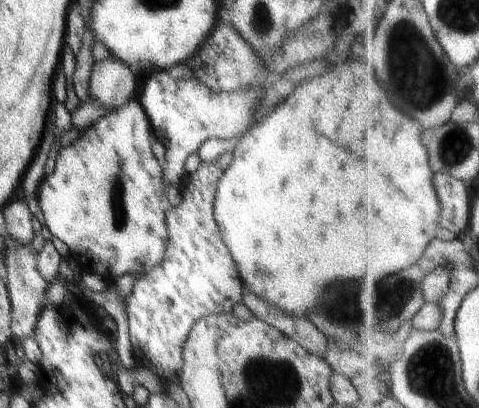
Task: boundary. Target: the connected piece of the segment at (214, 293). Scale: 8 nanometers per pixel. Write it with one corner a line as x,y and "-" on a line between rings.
225,153
211,162
201,161
196,172
183,177
180,183
183,198
179,205
166,204
164,208
168,237
163,258
159,264
134,282
131,292
126,296
129,336
134,360
136,364
143,364
156,374
164,382
165,388
170,384
179,383
178,377
183,366
183,347
194,323
209,315
231,313
233,307
242,302
243,283
239,278
232,254
225,246
214,219
214,200
218,180
229,168
232,158
233,153

